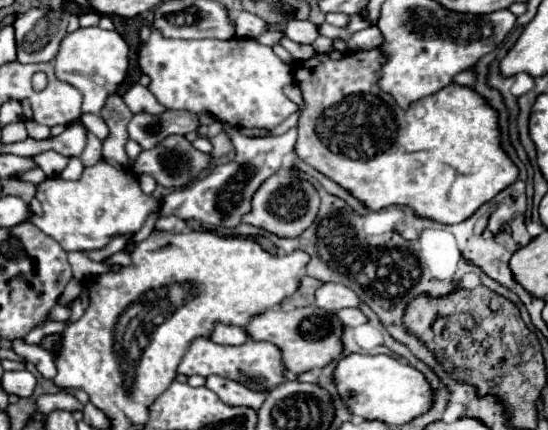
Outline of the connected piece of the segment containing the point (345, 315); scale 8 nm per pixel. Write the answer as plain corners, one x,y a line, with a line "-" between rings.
353,307
339,309
339,311
335,311
335,315
345,327
357,327
361,323
367,323
367,317
359,309
353,309

